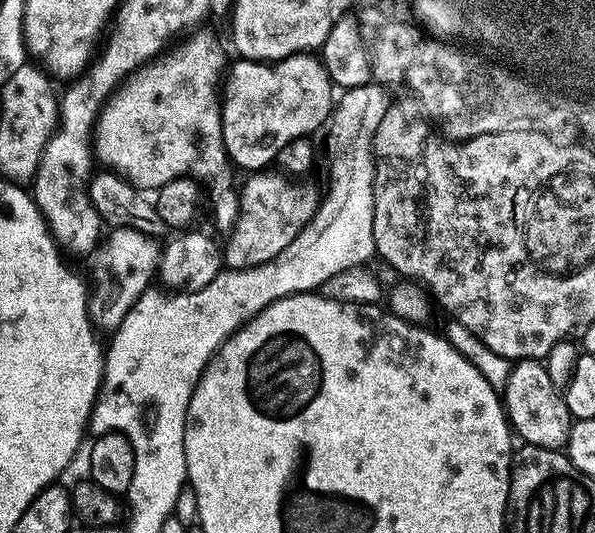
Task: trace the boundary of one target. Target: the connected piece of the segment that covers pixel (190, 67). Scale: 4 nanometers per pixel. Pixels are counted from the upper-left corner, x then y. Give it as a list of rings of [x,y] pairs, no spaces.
[[[200,38],[192,39],[170,58],[166,56],[150,62],[131,75],[105,103],[96,122],[94,152],[99,161],[101,158],[105,162],[104,166],[109,171],[123,176],[144,192],[155,192],[170,180],[179,178],[212,182],[212,214],[216,217],[216,226],[224,232],[231,232],[239,219],[241,191],[232,175],[234,167],[222,136],[218,83],[225,69],[223,66],[223,52],[214,43],[203,42]]]

